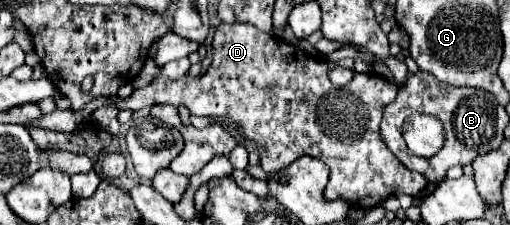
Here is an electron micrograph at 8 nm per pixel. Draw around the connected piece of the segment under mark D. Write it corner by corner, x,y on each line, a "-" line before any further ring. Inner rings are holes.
220,23
214,33
212,49
212,63
202,77
168,79
160,75
150,85
134,89
126,99
112,95
92,99
80,111
54,109
50,115
38,117
32,125
58,133
72,133
104,105
132,111
152,107
154,103
172,103
176,107
186,105
192,115
228,115
234,119
246,137
264,145
266,151
260,159
266,173
280,171
304,155
324,161
330,167
326,199
346,197
352,207
372,209
398,193
414,197
428,185
426,177
406,169
382,141
382,113
386,103
392,103
398,93
396,83
390,79
376,73
354,71
348,85
334,87
328,79
330,69
336,65
352,69
352,61
342,59
338,63
330,63
314,59
300,47
288,45
286,41
248,23

